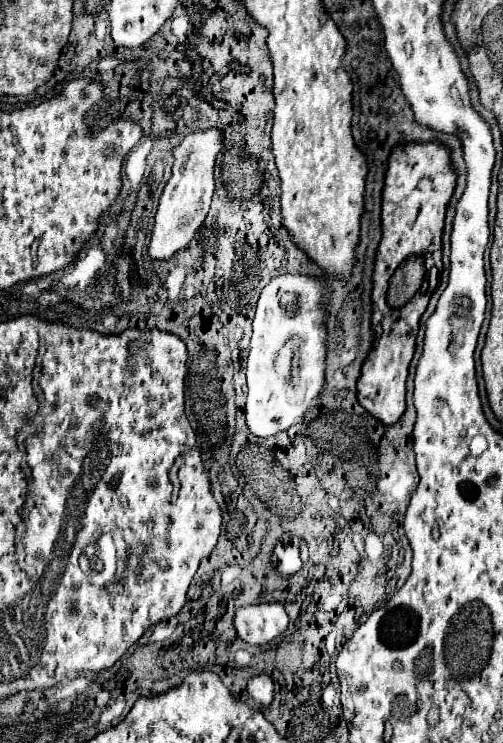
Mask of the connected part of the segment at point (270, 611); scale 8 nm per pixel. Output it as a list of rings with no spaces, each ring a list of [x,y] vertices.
[[[257,604],[235,614],[237,636],[249,644],[267,644],[285,632],[289,616],[281,604]]]

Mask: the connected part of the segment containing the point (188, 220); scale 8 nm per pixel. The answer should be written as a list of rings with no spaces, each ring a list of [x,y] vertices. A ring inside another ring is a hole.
[[[209,128],[209,130],[197,130],[189,134],[173,150],[173,158],[175,158],[173,174],[159,198],[159,206],[155,214],[155,226],[153,226],[151,246],[149,246],[151,258],[157,258],[157,260],[171,258],[177,250],[189,244],[193,234],[203,224],[209,212],[211,196],[215,188],[213,186],[213,164],[221,148],[223,148],[223,132],[219,128]]]

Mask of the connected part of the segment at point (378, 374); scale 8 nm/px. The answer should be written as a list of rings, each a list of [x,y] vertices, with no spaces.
[[[377,348],[361,370],[357,380],[357,400],[383,426],[393,426],[405,412],[405,380],[413,352],[415,348]]]

